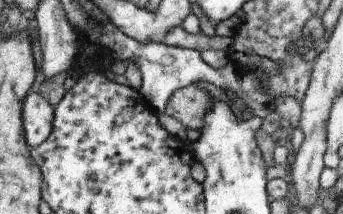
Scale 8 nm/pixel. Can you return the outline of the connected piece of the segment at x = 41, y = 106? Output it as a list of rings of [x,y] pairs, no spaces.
[[[32,93],[26,96],[24,105],[24,133],[29,147],[40,145],[48,139],[54,121],[55,108],[44,99],[42,93]]]

